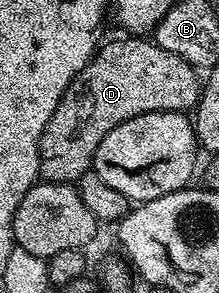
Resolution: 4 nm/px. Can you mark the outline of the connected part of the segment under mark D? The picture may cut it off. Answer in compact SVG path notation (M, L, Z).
M125 38L114 39L111 43L104 44L103 47L101 44L88 61L86 68L70 82L70 90L60 101L60 105L56 105L56 113L52 113L52 121L48 121L40 145L38 174L45 182L74 183L77 181L84 172L93 168L94 154L100 141L104 141L104 137L108 137L108 133L112 133L112 129L116 129L116 125L120 125L132 117L140 117L144 113L153 111L186 113L197 108L200 75L193 65L184 61L184 57L180 57L176 53L168 53L161 45L149 38Z

